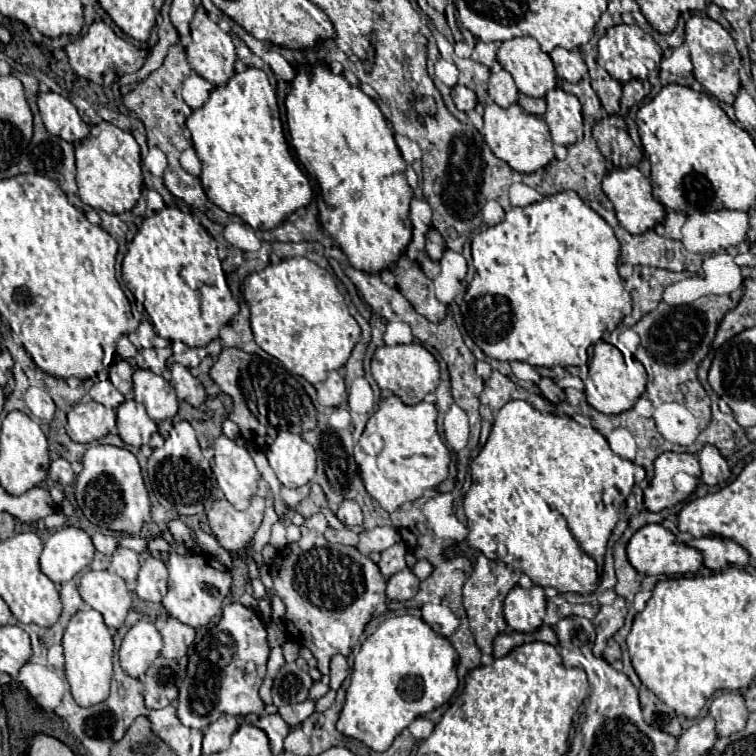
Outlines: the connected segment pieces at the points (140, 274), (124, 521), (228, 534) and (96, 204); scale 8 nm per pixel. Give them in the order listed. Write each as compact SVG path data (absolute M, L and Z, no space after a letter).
M166 206L154 216L144 218L124 256L122 279L136 300L146 308L156 332L166 340L180 340L188 346L206 346L218 338L220 328L228 324L238 312L238 302L232 296L220 258L216 254L216 240L210 238L208 231L190 212L178 210L177 207Z
M94 444L86 450L82 466L84 468L78 474L74 488L84 516L100 528L140 536L142 524L150 518L150 500L136 456L126 448Z
M254 496L252 504L246 510L236 510L228 500L218 500L208 512L210 528L218 540L218 544L226 550L244 548L254 532L258 530L264 518L264 498Z
M103 121L90 134L76 142L76 182L78 194L84 204L94 210L108 214L122 214L134 208L142 194L142 168L140 168L140 146L130 132L124 132L113 124Z

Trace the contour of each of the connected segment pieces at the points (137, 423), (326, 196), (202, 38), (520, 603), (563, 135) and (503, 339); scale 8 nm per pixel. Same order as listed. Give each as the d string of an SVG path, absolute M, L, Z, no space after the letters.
M126 400L116 410L118 434L126 444L142 446L148 444L150 436L158 430L156 422L146 414L144 406L136 400Z
M296 66L296 78L290 82L286 98L286 118L292 148L306 172L320 186L322 197L318 195L317 206L322 228L356 270L368 274L392 270L396 258L406 252L412 240L412 222L408 218L412 188L406 182L408 164L400 156L394 132L388 128L378 104L360 86L350 86L342 74L336 76L326 66Z
M198 10L194 14L190 32L192 40L186 48L186 54L192 70L196 70L196 74L206 78L214 86L226 84L234 74L236 62L232 38L222 32L220 26L212 22L204 10Z
M514 586L504 600L504 618L508 626L514 628L516 632L534 632L544 622L544 614L546 614L546 596L542 586L532 586L528 590L522 586Z
M554 88L546 94L546 114L544 120L550 128L552 142L570 146L582 138L582 104L574 94Z
M558 192L552 196L546 196L542 202L524 206L524 208L512 208L506 212L504 220L496 226L490 226L482 232L476 232L472 236L472 256L474 256L474 268L476 274L472 282L468 284L464 302L468 302L468 310L464 312L464 328L468 330L470 338L482 348L482 352L490 358L496 360L520 360L528 362L532 366L584 366L588 356L586 350L590 344L596 344L604 338L606 332L612 332L618 322L632 312L632 298L624 290L622 278L618 276L618 254L620 254L620 244L612 232L612 228L606 224L604 218L600 218L592 208L588 208L582 198L576 192Z

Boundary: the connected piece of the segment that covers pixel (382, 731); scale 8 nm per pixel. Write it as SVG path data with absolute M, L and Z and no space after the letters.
M418 616L388 618L366 638L354 660L352 682L336 728L344 736L356 738L376 752L384 752L418 716L446 704L456 688L456 650L448 638L436 634Z

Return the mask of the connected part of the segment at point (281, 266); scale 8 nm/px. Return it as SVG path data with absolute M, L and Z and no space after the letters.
M288 258L278 264L268 264L262 272L254 272L244 280L244 298L250 306L250 326L256 344L278 358L292 374L306 378L310 384L324 382L330 370L338 370L350 358L354 344L360 340L360 326L350 316L334 278L308 258Z

